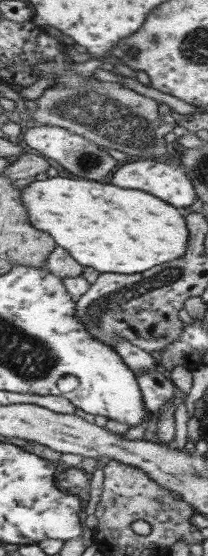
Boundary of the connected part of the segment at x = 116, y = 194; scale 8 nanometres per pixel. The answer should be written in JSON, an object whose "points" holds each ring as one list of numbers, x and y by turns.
{"points":[[57,176,36,178,22,192,32,225,50,233,57,246,68,249,80,264,90,266,100,273,134,274,147,271,179,259,190,242,186,215,180,209,160,200,160,197,152,196,149,192,140,192,140,189,122,188,112,182,104,184,72,176]]}

